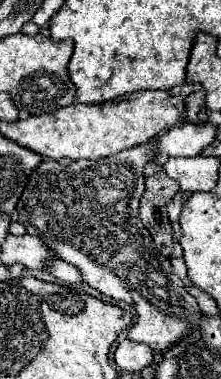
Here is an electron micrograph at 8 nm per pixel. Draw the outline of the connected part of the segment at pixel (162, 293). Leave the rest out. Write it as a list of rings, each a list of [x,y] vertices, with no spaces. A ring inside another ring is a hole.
[[[158,137],[110,157],[94,161],[74,161],[68,167],[52,159],[42,161],[42,165],[38,165],[28,175],[28,183],[24,187],[24,195],[20,195],[16,211],[18,223],[22,223],[30,235],[40,237],[44,245],[48,245],[48,249],[56,253],[56,257],[66,263],[72,263],[80,271],[82,283],[94,287],[106,297],[114,297],[130,305],[136,311],[136,321],[128,331],[128,339],[146,343],[154,351],[164,353],[182,335],[200,325],[202,313],[198,309],[196,299],[184,289],[184,283],[174,273],[170,259],[160,255],[160,251],[154,247],[148,229],[138,217],[138,203],[144,193],[144,167],[152,163],[148,161],[148,153],[152,153],[152,141],[158,141]]]

